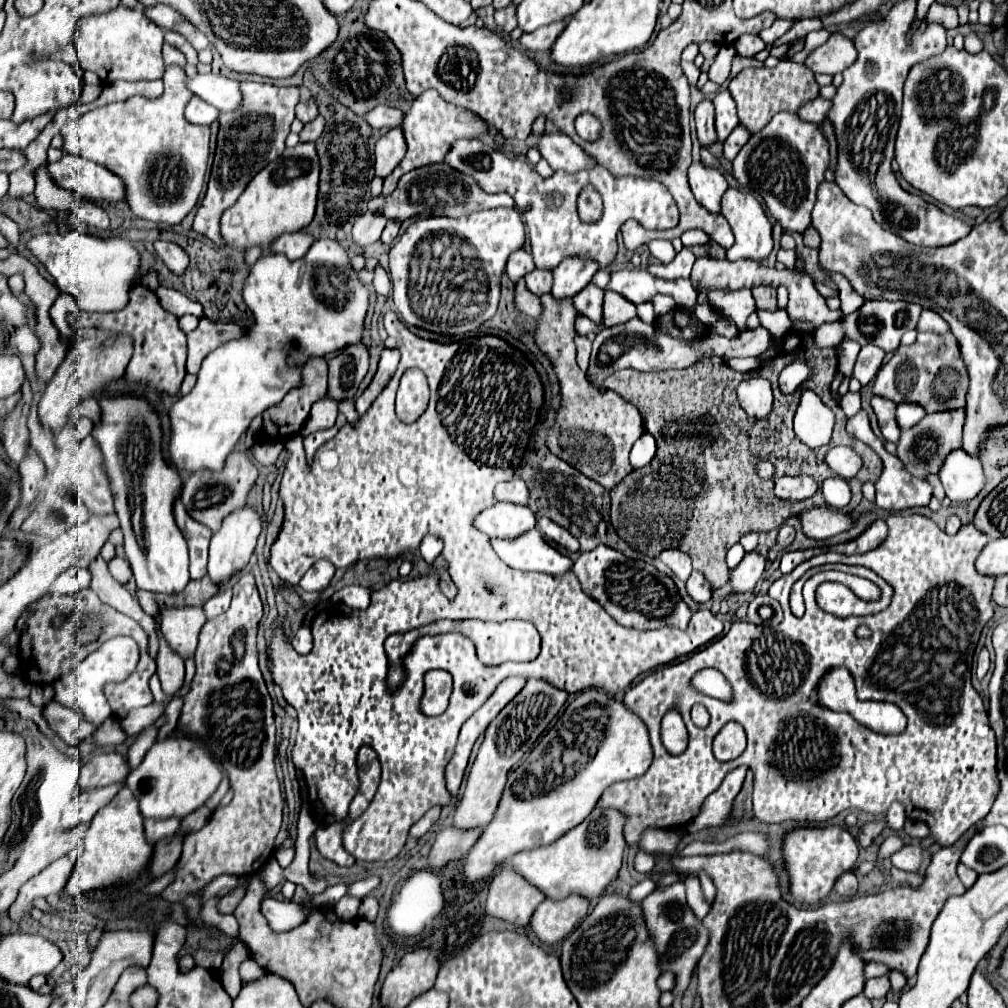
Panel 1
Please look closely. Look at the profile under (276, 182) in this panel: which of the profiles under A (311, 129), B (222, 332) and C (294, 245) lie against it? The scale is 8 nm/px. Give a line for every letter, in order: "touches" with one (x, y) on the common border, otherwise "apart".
A: touches (307, 141)
B: apart
C: touches (281, 235)

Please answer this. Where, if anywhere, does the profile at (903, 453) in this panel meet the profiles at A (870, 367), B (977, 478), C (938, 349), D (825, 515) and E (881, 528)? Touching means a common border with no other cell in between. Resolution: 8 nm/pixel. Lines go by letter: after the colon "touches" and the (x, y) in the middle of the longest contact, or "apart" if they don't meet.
A: apart
B: touches (946, 458)
C: touches (945, 411)
D: apart
E: apart

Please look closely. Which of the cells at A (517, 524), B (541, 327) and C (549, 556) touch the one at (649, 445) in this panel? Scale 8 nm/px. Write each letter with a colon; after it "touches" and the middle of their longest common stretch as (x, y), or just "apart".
A: apart
B: touches (630, 450)
C: apart

